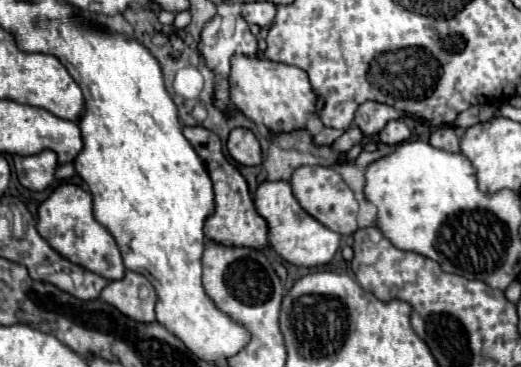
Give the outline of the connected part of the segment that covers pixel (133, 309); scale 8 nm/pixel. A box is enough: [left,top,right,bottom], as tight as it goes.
[101,271,157,323]

